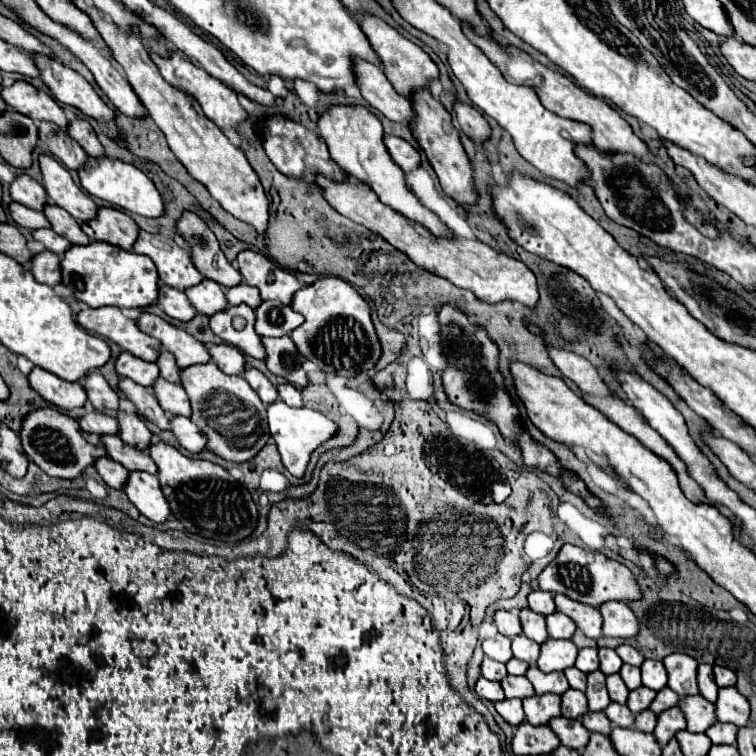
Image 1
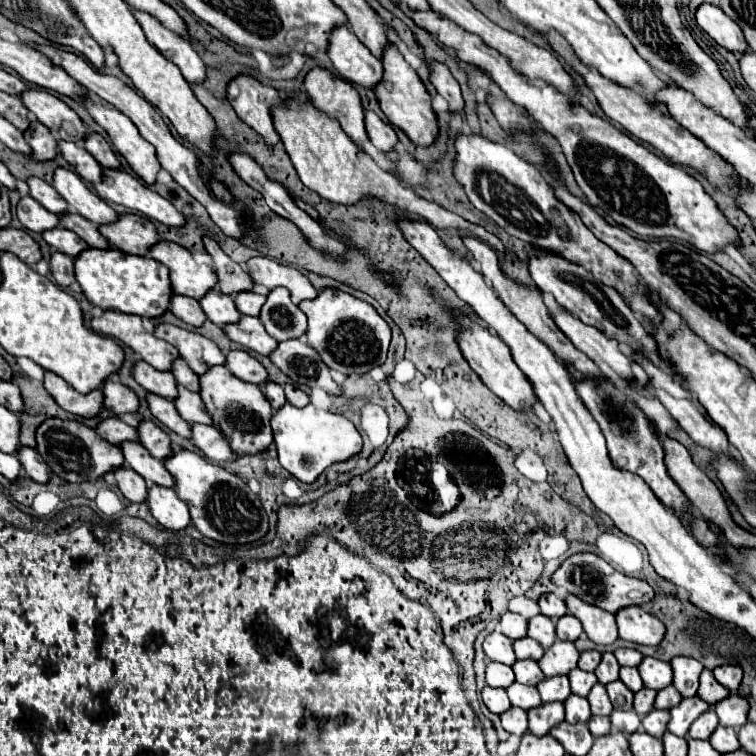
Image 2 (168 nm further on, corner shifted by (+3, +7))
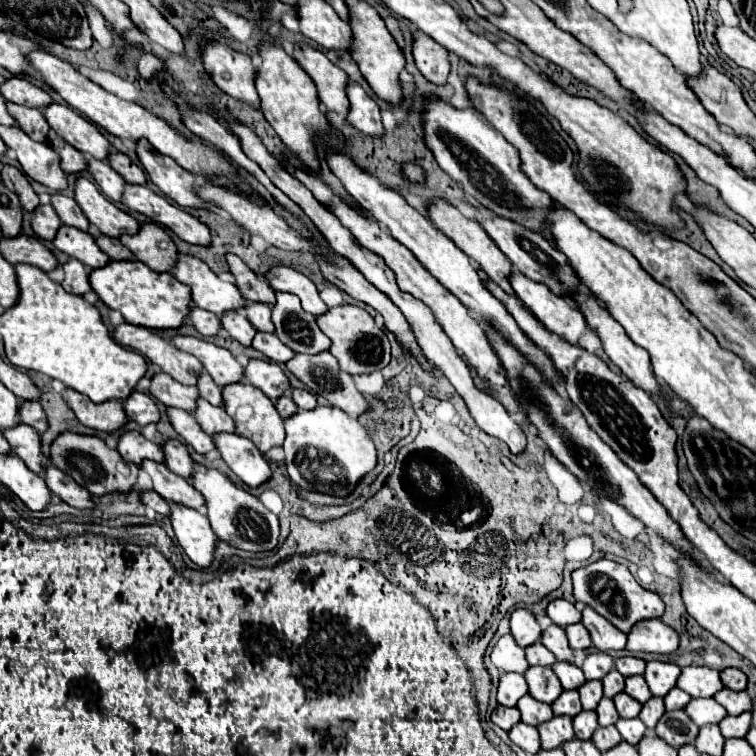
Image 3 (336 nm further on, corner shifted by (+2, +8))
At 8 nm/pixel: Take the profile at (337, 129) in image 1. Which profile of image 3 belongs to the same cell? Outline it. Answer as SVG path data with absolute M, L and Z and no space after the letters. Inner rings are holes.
M296 44L294 58L302 66L302 70L312 78L318 88L318 98L326 112L334 112L340 116L348 116L348 76L344 70L334 66L320 50L314 50L306 44Z

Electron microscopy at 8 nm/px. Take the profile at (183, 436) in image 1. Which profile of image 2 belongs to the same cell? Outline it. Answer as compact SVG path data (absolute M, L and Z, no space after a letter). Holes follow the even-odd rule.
M193 425L193 443L213 463L235 461L239 455L229 447L227 439L213 425Z

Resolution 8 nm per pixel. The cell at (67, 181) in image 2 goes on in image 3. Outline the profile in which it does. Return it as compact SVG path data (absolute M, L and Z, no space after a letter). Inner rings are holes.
M76 178L74 200L82 208L90 224L94 224L102 234L110 238L118 238L120 234L136 234L140 228L136 218L132 218L128 212L120 210L114 202L110 202L88 178Z

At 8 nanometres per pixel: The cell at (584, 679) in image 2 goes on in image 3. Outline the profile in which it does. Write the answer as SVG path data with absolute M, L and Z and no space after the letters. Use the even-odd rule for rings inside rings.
M588 680L578 688L578 692L580 692L582 708L584 710L596 710L596 706L602 698L602 682L600 680Z

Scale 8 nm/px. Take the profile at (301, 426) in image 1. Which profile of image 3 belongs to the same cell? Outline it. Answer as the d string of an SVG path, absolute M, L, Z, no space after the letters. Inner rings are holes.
M320 406L316 410L298 410L284 420L286 440L286 470L292 482L304 490L346 496L356 482L376 466L376 448L364 426L334 406Z

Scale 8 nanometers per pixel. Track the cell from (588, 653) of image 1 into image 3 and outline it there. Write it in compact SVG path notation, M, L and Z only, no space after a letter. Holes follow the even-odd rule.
M604 652L586 656L582 670L586 674L586 680L602 680L612 670L612 658Z

